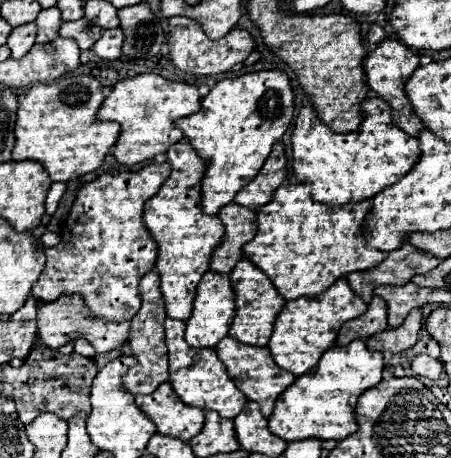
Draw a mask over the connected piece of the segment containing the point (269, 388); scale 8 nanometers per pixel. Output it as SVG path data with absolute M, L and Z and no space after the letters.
M224 337L224 339L216 345L216 353L218 353L220 361L226 365L228 375L232 377L232 381L242 389L242 393L244 393L248 399L252 399L252 401L256 401L256 403L260 405L260 409L262 409L262 413L264 413L266 417L272 415L274 403L276 403L278 395L280 395L288 385L292 385L294 379L296 379L292 373L280 369L280 367L274 363L274 359L272 359L268 347L254 347L254 345L242 343L242 341L234 339L234 337Z

